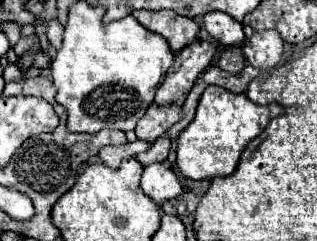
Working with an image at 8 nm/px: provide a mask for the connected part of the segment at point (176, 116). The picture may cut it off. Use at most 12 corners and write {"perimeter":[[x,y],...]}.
{"perimeter":[[152,104],[136,136],[154,142],[184,116],[182,106]]}

